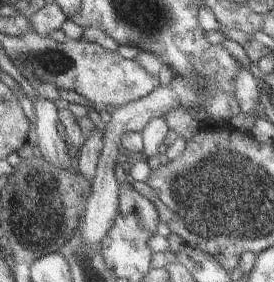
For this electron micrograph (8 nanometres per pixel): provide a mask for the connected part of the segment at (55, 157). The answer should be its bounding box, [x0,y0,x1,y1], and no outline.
[33,96,75,170]

